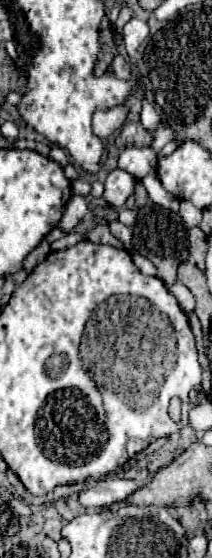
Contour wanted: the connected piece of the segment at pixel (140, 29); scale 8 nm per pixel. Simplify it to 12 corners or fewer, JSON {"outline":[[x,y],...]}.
{"outline":[[130,18],[122,31],[125,48],[132,64],[136,49],[149,37],[146,21]]}

